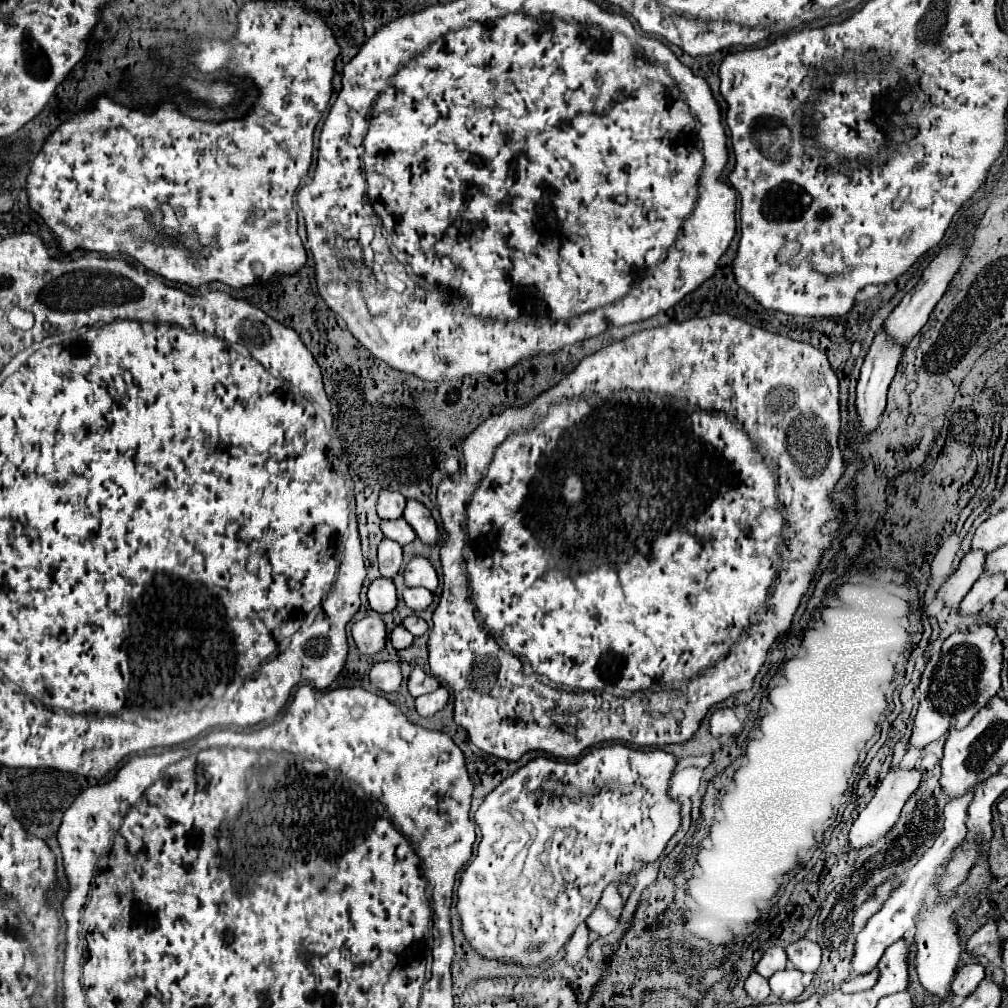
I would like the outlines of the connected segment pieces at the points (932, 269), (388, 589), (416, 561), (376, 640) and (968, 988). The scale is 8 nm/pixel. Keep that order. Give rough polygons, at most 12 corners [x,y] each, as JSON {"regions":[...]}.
{"regions":[[[961,243],[931,261],[883,323],[907,343],[927,323],[959,269]],[[375,579],[369,585],[369,605],[377,613],[397,607],[391,579]],[[423,557],[405,565],[405,585],[435,591],[439,581]],[[379,615],[353,625],[351,635],[361,653],[385,647],[387,627]],[[981,963],[959,967],[951,989],[967,997],[985,979]]]}

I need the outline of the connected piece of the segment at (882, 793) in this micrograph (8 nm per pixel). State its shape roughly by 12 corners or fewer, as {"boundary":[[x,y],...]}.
{"boundary":[[891,767],[849,831],[851,849],[873,845],[899,819],[921,781]]}

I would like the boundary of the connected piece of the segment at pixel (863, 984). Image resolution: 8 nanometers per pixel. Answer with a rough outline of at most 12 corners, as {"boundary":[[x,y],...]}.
{"boundary":[[879,971],[855,977],[841,985],[843,993],[857,993],[875,985]]}

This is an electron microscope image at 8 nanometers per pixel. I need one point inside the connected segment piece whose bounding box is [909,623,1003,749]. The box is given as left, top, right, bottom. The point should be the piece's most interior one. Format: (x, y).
(963, 675)

